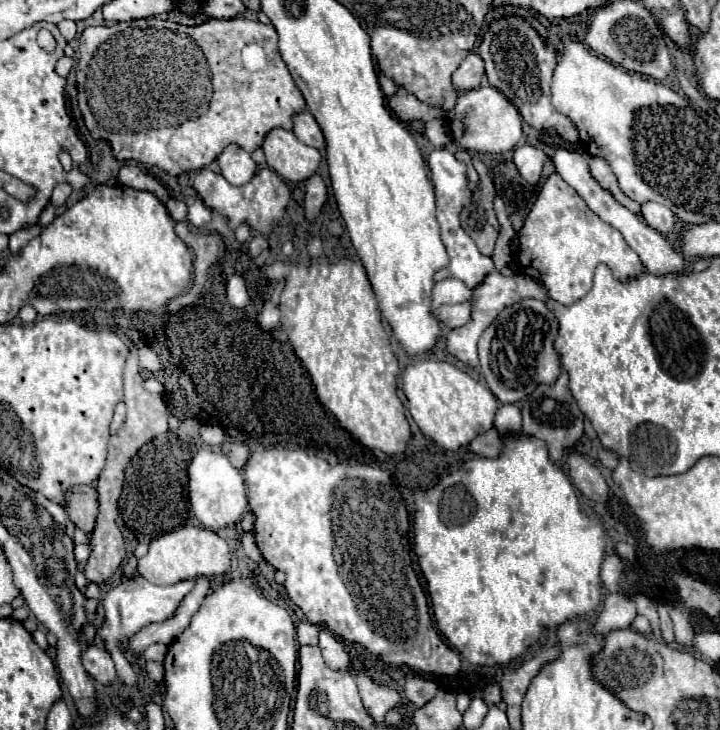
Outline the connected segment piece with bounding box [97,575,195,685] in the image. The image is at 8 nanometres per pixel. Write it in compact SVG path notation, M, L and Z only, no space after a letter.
M135 575L135 577L123 579L123 583L113 587L111 591L107 591L107 595L103 597L105 619L97 627L97 635L103 639L105 649L113 655L113 661L115 661L115 667L117 667L117 675L119 675L119 679L123 679L125 685L135 685L137 683L137 673L133 673L129 661L123 655L121 645L125 641L129 641L145 625L169 619L175 613L175 609L181 603L181 599L193 589L193 585L195 585L193 579L181 581L181 583L175 583L175 585L155 585L155 583L149 583L147 579L143 579L141 575Z

